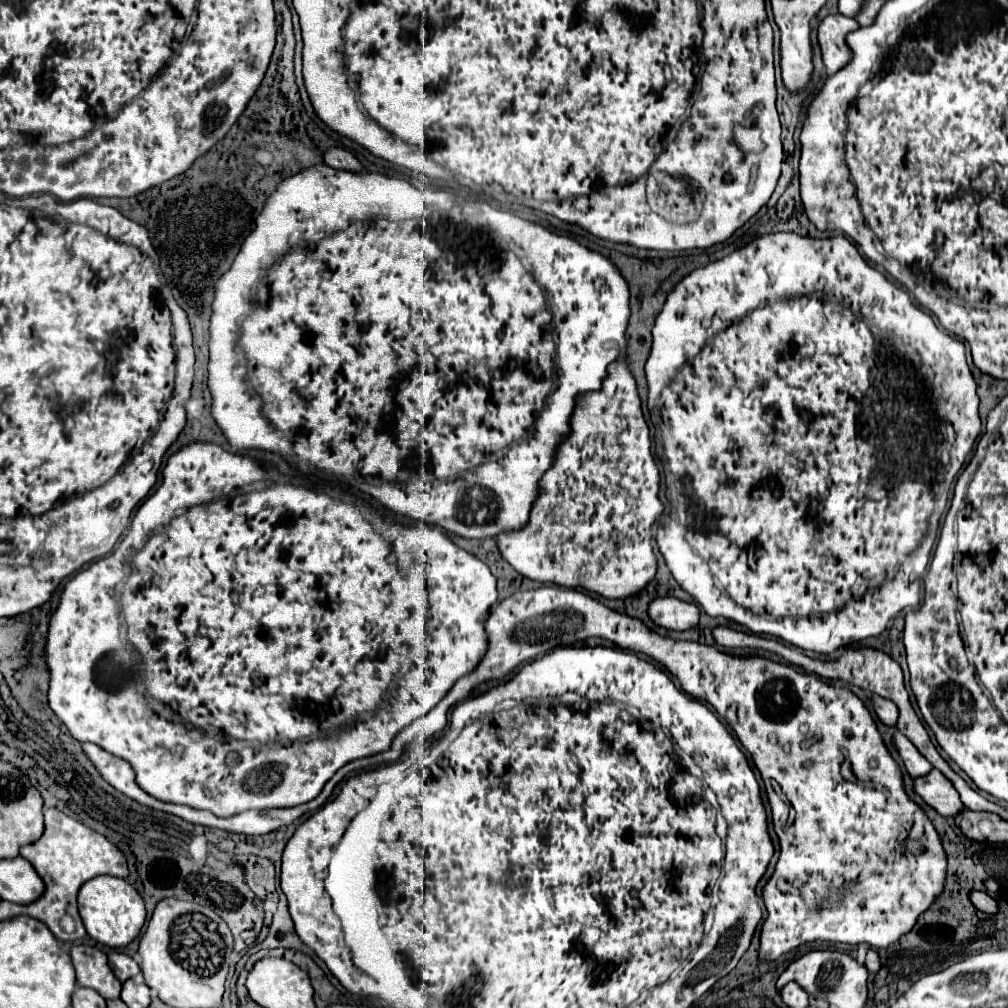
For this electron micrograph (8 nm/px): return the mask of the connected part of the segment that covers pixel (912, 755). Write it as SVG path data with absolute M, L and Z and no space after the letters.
M899 731L895 733L895 745L897 745L899 755L905 761L905 769L911 777L923 777L933 769L933 765L917 751L917 747L905 735L901 735Z

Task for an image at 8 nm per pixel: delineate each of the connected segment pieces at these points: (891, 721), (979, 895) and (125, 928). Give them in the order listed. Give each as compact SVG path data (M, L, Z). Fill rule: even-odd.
M871 695L871 701L873 701L873 707L875 707L875 713L877 717L885 723L885 725L895 725L897 719L899 719L899 709L893 701L887 701L883 697L877 697L877 695Z
M971 891L971 901L973 901L973 905L979 909L979 911L983 911L983 913L989 913L989 915L993 915L993 913L997 913L999 911L999 905L997 905L997 901L993 899L993 897L989 897L987 893L983 893L983 891Z
M95 877L87 881L79 891L79 915L87 933L107 945L107 947L125 947L129 945L143 929L143 899L141 895L119 877Z

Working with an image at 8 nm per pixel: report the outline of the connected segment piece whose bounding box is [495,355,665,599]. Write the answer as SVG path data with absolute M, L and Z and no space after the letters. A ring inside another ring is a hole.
M623 355L609 365L600 391L579 395L571 415L571 431L557 445L553 467L539 481L539 495L533 501L529 523L495 537L503 559L523 577L561 587L579 587L609 599L635 595L653 581L657 557L651 545L651 527L665 507L659 499L661 477L651 452L649 427L630 371L627 357Z

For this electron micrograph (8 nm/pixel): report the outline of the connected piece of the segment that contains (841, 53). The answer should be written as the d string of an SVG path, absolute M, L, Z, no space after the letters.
M829 15L819 25L819 45L823 53L823 63L827 67L827 75L835 75L853 59L853 51L849 49L845 37L851 31L857 31L861 25L843 15Z

